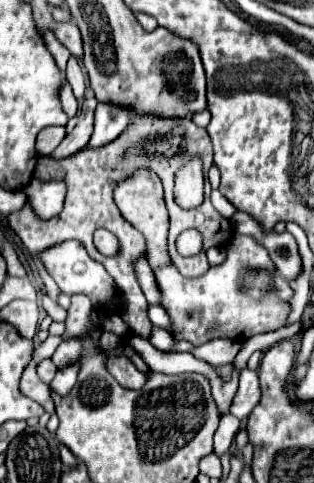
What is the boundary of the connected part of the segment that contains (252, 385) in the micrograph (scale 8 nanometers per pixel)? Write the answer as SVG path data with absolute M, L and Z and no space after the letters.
M241 369L239 371L239 389L237 395L233 399L231 405L231 413L237 419L245 421L249 417L249 413L253 411L253 407L257 405L261 397L261 389L259 389L259 379L257 379L257 371L249 371L249 369Z

